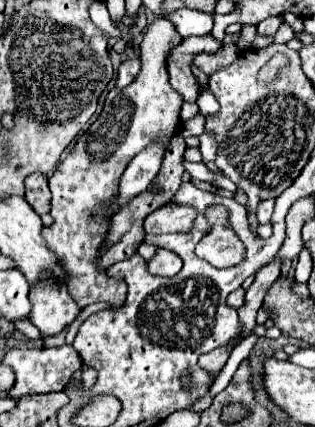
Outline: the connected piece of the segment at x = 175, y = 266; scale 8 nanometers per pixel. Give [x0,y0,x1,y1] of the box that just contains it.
[147,248,183,276]

